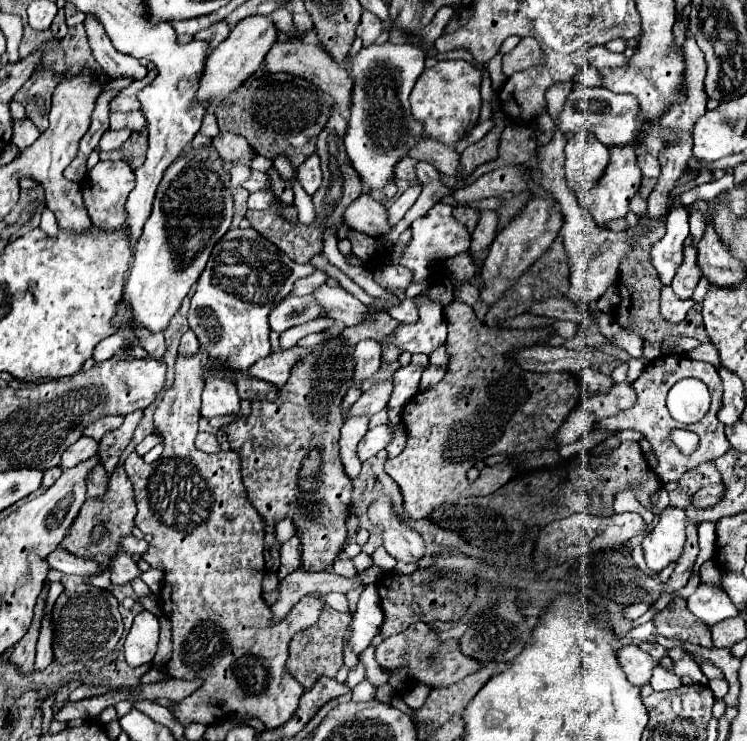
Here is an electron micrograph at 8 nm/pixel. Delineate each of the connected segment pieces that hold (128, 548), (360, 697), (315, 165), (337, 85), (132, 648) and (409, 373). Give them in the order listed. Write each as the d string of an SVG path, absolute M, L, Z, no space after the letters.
M133 534L123 536L121 542L119 542L119 548L121 548L123 552L127 552L127 554L143 554L143 552L147 550L147 546L149 546L147 540L139 540L139 538L135 538Z
M367 678L353 688L353 700L355 702L365 702L365 700L371 700L373 696L375 696L375 686Z
M311 154L297 170L299 170L299 180L301 180L305 192L309 196L313 196L319 190L321 180L323 180L323 174L321 174L321 168L319 168L319 156Z
M295 40L295 42L285 42L285 44L279 44L275 42L269 50L269 54L265 56L265 64L269 68L269 72L291 72L291 74L299 74L303 78L307 78L309 82L315 82L315 86L319 86L323 92L331 94L335 98L337 104L341 106L347 106L351 104L351 76L349 72L337 64L323 48L319 46L313 46L313 44L305 44L301 40Z
M143 610L135 618L125 638L125 662L129 666L149 664L155 656L157 640L159 640L159 622L151 612Z
M403 366L395 372L395 390L391 394L391 400L389 400L389 406L391 408L403 408L411 396L419 390L419 378L421 378L421 372L423 372L423 366Z

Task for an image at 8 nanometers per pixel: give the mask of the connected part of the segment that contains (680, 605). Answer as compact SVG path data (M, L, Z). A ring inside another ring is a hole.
M673 592L673 600L659 610L653 616L655 628L659 630L657 634L665 638L677 638L677 640L687 640L691 644L701 644L711 648L711 634L703 622L699 622L685 606L685 598Z

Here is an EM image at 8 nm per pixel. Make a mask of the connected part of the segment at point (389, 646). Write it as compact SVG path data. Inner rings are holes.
M417 622L415 626L409 626L403 634L385 638L375 648L375 658L383 666L383 670L387 670L387 672L393 672L397 666L405 664L411 684L413 682L427 682L431 688L451 686L451 684L459 682L461 678L465 678L467 674L471 674L477 668L481 668L479 662L475 662L475 660L471 660L471 658L467 658L467 656L461 654L457 640L437 642L437 632L431 630L423 622ZM423 676L425 676L425 680L423 680Z

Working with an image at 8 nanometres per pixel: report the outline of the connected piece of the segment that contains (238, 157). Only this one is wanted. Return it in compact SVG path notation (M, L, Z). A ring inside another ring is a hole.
M219 132L213 138L213 146L217 148L219 156L223 160L231 160L235 162L235 166L231 168L231 184L233 186L241 186L243 180L249 178L251 168L249 168L249 160L255 156L247 144L247 140L239 134L231 134L231 132Z

